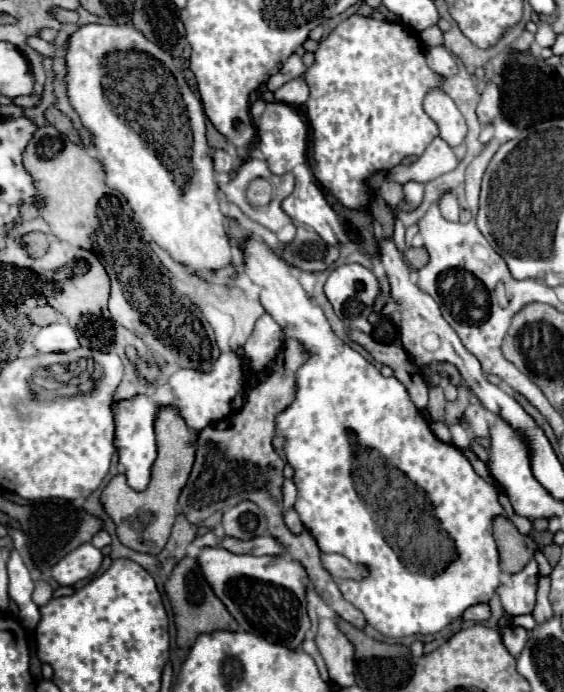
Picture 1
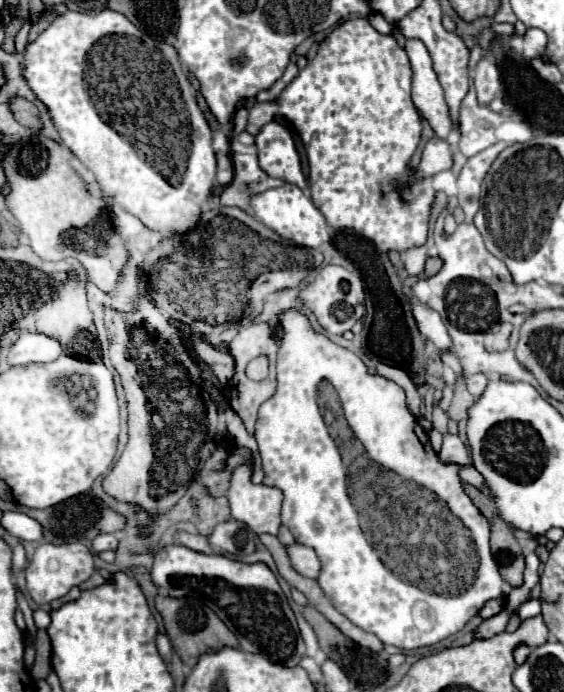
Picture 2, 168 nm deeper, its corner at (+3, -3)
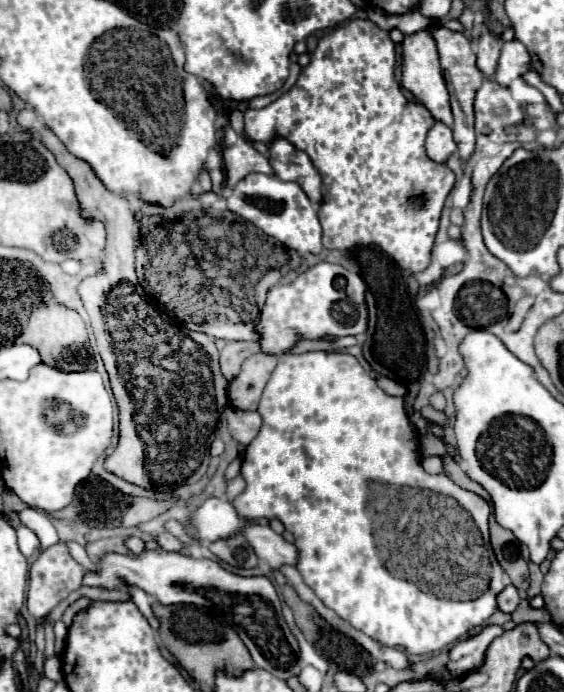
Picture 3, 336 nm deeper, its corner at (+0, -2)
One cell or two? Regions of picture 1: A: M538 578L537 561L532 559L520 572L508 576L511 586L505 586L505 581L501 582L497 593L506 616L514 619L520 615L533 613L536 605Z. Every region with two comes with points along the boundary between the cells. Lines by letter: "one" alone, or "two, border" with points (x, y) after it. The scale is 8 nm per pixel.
A: one

